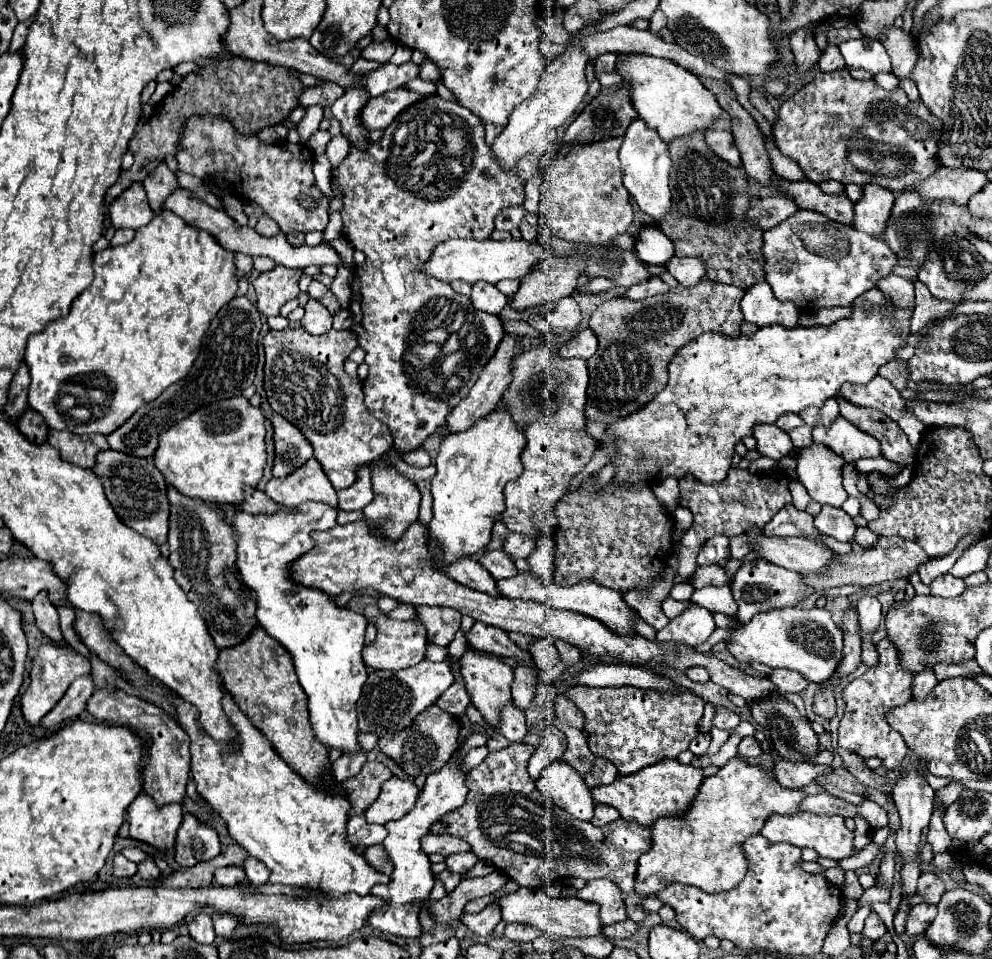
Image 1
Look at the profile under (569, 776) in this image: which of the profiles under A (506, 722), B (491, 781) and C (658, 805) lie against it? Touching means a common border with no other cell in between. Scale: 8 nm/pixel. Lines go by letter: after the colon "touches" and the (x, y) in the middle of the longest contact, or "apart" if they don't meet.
A: apart
B: touches (559, 805)
C: touches (592, 796)

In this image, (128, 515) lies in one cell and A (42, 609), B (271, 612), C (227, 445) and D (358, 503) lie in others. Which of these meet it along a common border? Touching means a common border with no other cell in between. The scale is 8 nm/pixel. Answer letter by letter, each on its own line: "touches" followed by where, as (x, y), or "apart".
A: apart
B: apart
C: touches (160, 471)
D: apart

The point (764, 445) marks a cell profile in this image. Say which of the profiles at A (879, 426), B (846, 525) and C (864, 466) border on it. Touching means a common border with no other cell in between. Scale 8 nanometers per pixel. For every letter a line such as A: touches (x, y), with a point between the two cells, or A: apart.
A: apart
B: apart
C: apart

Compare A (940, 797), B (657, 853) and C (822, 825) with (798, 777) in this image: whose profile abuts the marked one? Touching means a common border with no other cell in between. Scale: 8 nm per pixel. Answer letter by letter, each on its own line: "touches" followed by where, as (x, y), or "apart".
A: apart
B: touches (780, 783)
C: apart

